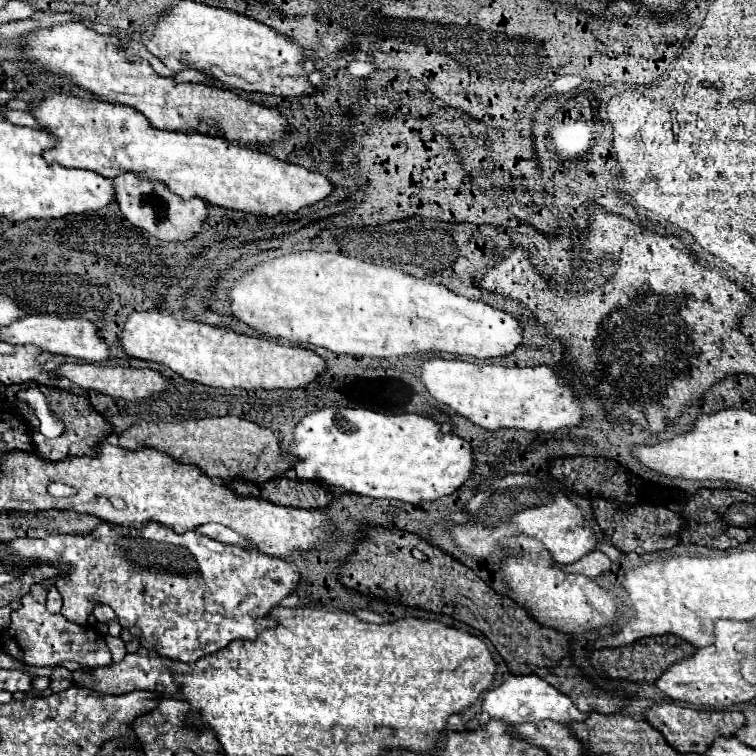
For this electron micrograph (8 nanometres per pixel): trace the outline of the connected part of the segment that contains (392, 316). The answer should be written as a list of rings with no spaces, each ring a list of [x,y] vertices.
[[[292,252],[254,264],[234,280],[228,300],[232,316],[256,332],[284,338],[294,344],[322,346],[334,354],[390,358],[438,350],[476,358],[498,358],[510,354],[518,344],[522,344],[522,328],[506,312],[458,296],[440,284],[414,278],[402,270],[376,266],[362,258],[334,252]]]

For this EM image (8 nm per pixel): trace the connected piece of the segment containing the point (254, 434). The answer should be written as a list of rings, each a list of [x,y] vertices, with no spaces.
[[[222,416],[222,418],[200,418],[200,420],[184,420],[184,422],[140,422],[124,430],[120,434],[120,444],[126,450],[138,448],[156,448],[172,458],[194,464],[200,472],[206,472],[208,478],[228,480],[234,476],[242,476],[244,480],[264,482],[274,476],[286,472],[292,464],[288,454],[280,454],[278,438],[246,418],[238,416]]]

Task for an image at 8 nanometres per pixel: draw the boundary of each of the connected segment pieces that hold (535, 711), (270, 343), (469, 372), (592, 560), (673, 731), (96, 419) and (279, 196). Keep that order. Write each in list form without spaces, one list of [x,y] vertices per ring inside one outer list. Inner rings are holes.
[[[510,674],[498,688],[492,688],[488,692],[484,692],[484,700],[482,700],[482,712],[488,712],[488,716],[492,720],[504,720],[504,722],[538,722],[538,720],[554,720],[560,724],[570,724],[570,722],[584,722],[588,718],[588,714],[580,712],[574,704],[572,698],[562,694],[560,690],[556,690],[554,686],[550,686],[548,682],[544,682],[538,676],[514,676]]]
[[[158,310],[132,312],[124,322],[120,348],[132,358],[160,362],[190,382],[226,390],[300,388],[312,382],[326,368],[326,362],[312,350],[280,344],[278,340],[264,336],[246,336],[196,320],[176,318]]]
[[[432,358],[420,364],[416,376],[432,398],[486,430],[522,428],[552,432],[558,428],[576,426],[582,420],[582,406],[578,398],[548,366],[508,368],[496,364],[482,366],[464,360]]]
[[[598,550],[590,552],[588,556],[582,556],[580,560],[576,560],[574,564],[568,564],[568,572],[574,572],[574,574],[584,574],[588,578],[596,578],[598,574],[610,570],[610,558]]]
[[[670,702],[652,704],[652,708],[644,712],[644,718],[648,724],[658,728],[664,734],[666,742],[680,754],[684,752],[704,754],[716,736],[732,736],[744,724],[744,716],[740,712],[730,712],[730,710],[710,710],[708,712],[708,710],[684,708],[684,706],[670,704]]]
[[[38,386],[52,408],[52,414],[64,422],[64,432],[58,438],[46,438],[38,430],[32,430],[32,444],[34,444],[34,454],[46,460],[62,460],[68,454],[72,456],[92,456],[94,454],[94,444],[108,436],[112,432],[112,426],[90,406],[90,402],[84,396],[66,396],[66,390],[52,388],[52,386]]]
[[[52,94],[30,100],[28,114],[54,138],[54,146],[44,152],[44,160],[86,168],[104,178],[142,172],[150,180],[164,182],[184,200],[202,198],[206,204],[276,216],[298,212],[302,206],[324,200],[332,192],[332,184],[322,174],[282,162],[248,146],[236,146],[218,136],[154,128],[138,110],[98,98]]]

